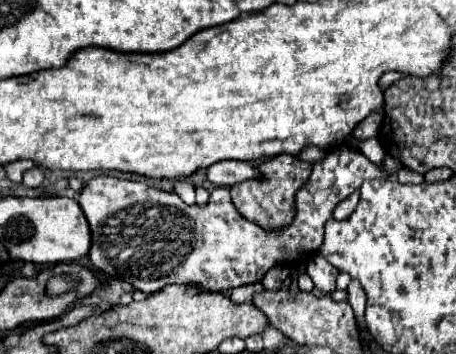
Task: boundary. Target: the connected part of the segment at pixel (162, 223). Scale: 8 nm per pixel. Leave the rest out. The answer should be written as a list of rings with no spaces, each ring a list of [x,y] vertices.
[[[341,145],[329,151],[321,163],[313,165],[313,173],[307,185],[299,189],[295,221],[283,231],[265,231],[257,227],[255,223],[247,221],[245,217],[241,217],[231,203],[229,191],[221,187],[211,193],[209,203],[205,207],[199,207],[199,205],[189,207],[177,197],[177,193],[167,193],[167,191],[147,187],[145,183],[137,183],[137,181],[101,175],[101,177],[91,179],[85,185],[85,189],[79,193],[79,205],[91,227],[91,249],[87,257],[105,275],[123,279],[131,283],[135,289],[143,291],[145,295],[157,293],[165,285],[171,285],[171,283],[195,285],[197,289],[205,289],[211,293],[215,291],[221,293],[225,289],[235,289],[239,285],[257,283],[275,265],[287,263],[289,267],[291,265],[301,267],[303,261],[315,255],[319,245],[323,243],[323,225],[333,215],[335,205],[347,199],[353,191],[357,191],[363,185],[363,181],[389,179],[389,175],[397,173],[399,169],[401,169],[401,163],[393,161],[393,157],[385,157],[383,167],[377,167],[363,153],[359,153],[357,149],[351,149],[349,145]]]

